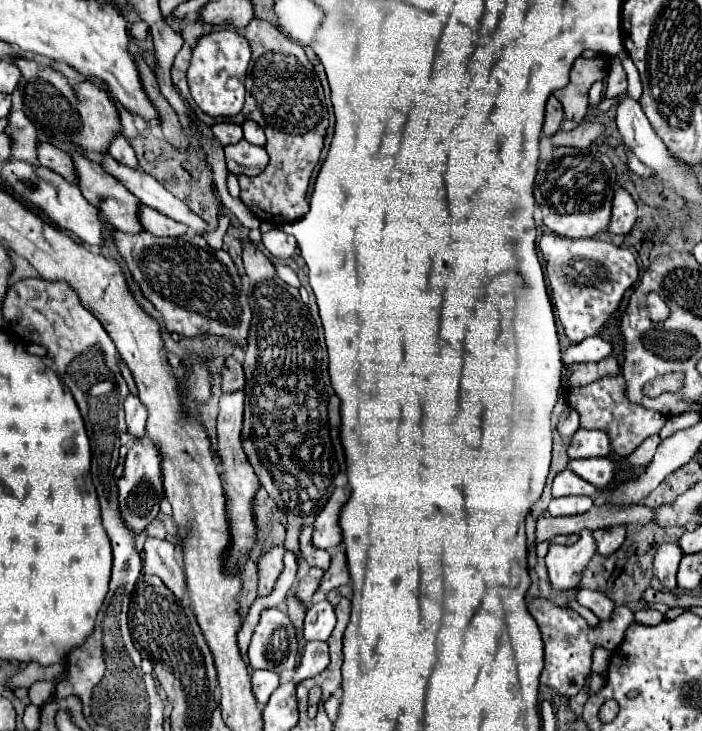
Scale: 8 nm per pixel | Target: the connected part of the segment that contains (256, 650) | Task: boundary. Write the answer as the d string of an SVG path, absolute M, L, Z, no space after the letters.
M278 608L262 610L260 622L254 628L248 658L254 668L264 668L280 674L282 670L294 670L298 654L296 630L288 614Z

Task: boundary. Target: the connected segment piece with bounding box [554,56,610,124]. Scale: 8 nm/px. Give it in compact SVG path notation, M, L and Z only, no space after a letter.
M580 56L574 62L568 86L554 92L554 96L564 106L564 114L566 114L568 120L574 120L574 122L580 124L586 118L588 90L594 82L606 78L608 66L610 64L604 56L594 56L594 58L582 58Z

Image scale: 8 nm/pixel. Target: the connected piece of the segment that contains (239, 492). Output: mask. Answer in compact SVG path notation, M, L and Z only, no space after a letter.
M236 390L234 394L222 392L220 398L220 414L218 414L218 444L220 444L220 458L224 466L224 492L228 498L228 516L230 516L230 532L232 532L232 546L226 556L226 570L236 572L242 570L244 560L248 556L248 550L254 544L256 526L254 526L254 512L252 512L252 500L260 486L254 468L246 460L246 454L240 446L240 428L242 428L242 412L244 412L244 392Z

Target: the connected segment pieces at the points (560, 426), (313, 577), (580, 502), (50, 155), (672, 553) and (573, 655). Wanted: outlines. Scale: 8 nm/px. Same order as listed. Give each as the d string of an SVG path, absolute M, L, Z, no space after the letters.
M572 408L564 410L564 412L560 414L558 424L556 424L556 430L560 432L560 436L568 442L578 428L580 428L580 416L578 416L578 412L572 410Z
M310 568L308 574L304 574L304 576L296 582L296 586L290 590L290 594L298 596L302 602L310 602L312 594L318 590L318 584L320 584L322 574L324 574L324 570L320 570L320 568Z
M566 496L566 498L552 498L548 512L550 516L574 516L584 514L594 506L594 500L588 496Z
M40 144L38 146L38 162L54 172L58 172L60 176L64 176L68 182L78 184L78 176L74 174L74 162L70 158L70 154L62 152L60 148L56 148L54 144Z
M674 542L662 544L656 550L656 556L654 556L654 574L658 576L658 580L662 582L662 586L666 590L676 588L676 572L678 572L678 564L680 564L682 556L684 556L682 548L678 544L674 544Z
M546 598L532 600L528 610L534 616L534 620L538 622L542 638L544 638L544 650L546 650L544 660L546 660L546 664L544 664L540 682L556 688L560 694L564 694L568 698L576 696L584 688L586 676L588 676L590 666L592 666L594 646L604 646L610 652L616 650L622 644L628 626L634 622L634 614L626 606L616 606L612 620L600 622L600 626L596 626L596 628L590 628L586 624L586 620L578 612L574 612L572 608L558 608Z

